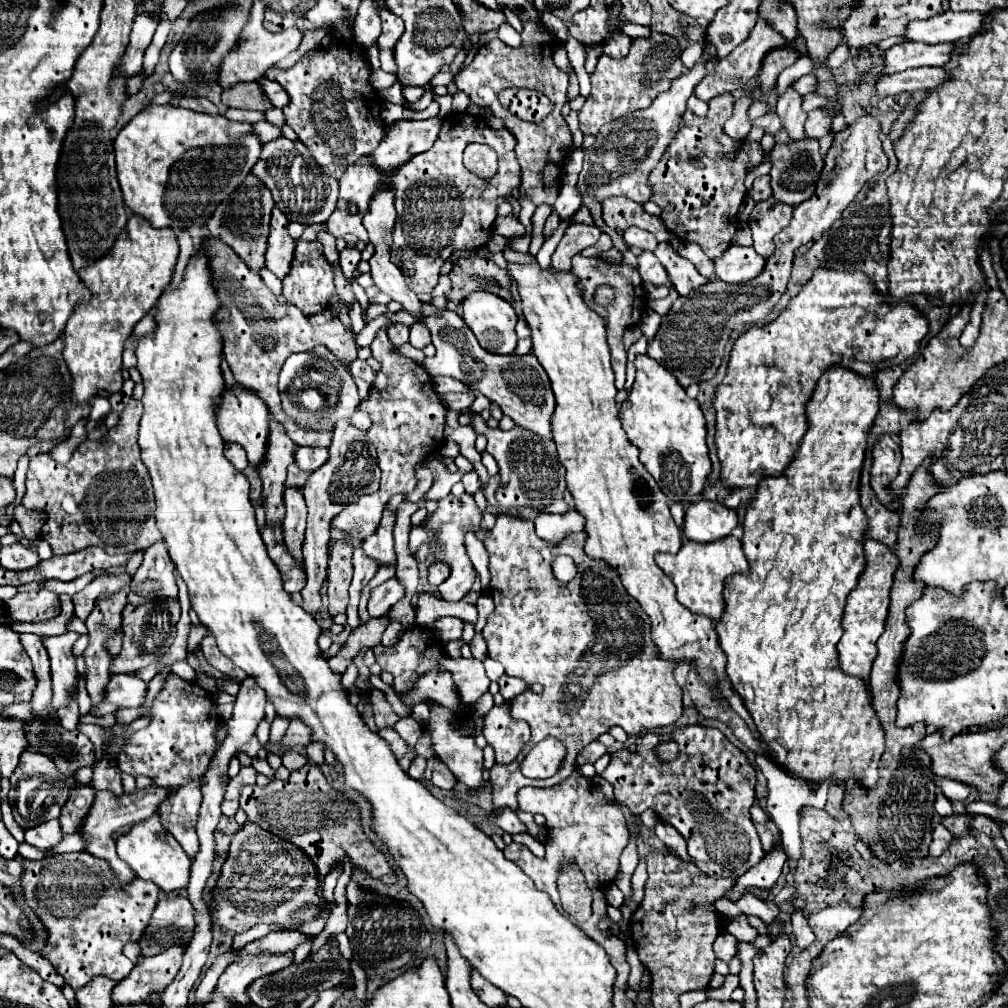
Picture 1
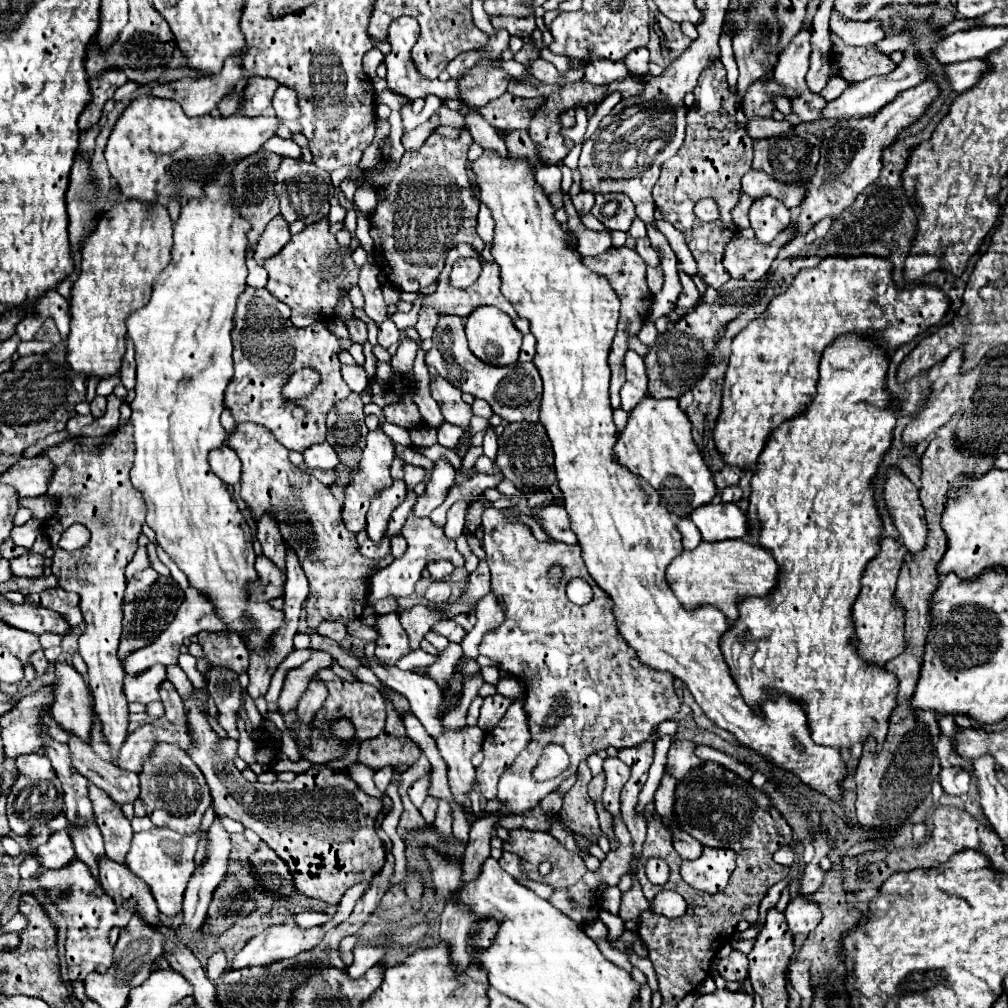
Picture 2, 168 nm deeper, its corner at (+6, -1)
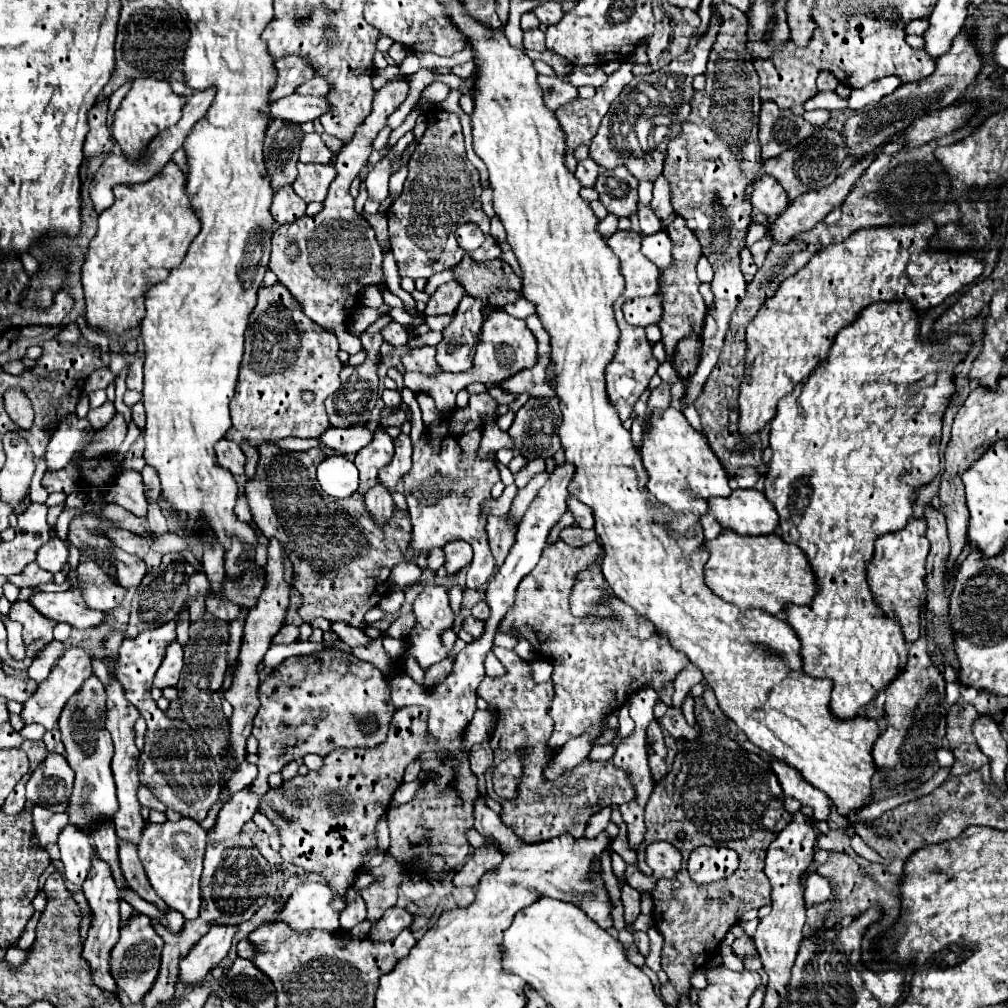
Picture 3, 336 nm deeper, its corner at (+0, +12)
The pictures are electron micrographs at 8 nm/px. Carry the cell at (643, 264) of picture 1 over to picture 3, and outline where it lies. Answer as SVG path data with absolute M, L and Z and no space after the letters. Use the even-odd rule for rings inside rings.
M638 205L638 217L640 217L640 229L642 229L644 235L654 235L654 233L658 233L662 229L660 219L654 215L652 207Z

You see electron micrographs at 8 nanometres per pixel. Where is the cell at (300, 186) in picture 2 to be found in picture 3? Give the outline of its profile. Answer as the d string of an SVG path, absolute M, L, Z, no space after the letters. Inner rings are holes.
M298 161L298 177L292 187L306 203L324 201L334 177L336 169L332 165L312 165Z

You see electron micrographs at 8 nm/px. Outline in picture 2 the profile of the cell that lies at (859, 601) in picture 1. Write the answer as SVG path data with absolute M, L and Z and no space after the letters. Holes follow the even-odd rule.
M884 538L880 542L880 552L868 562L864 570L862 590L852 606L852 620L860 642L858 650L866 660L878 666L884 666L892 656L904 652L904 608L894 600L894 592L900 568L906 564L906 554L908 548L904 548L904 544L894 538Z

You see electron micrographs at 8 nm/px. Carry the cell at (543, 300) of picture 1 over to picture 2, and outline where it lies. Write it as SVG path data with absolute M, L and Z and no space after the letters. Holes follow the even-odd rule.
M484 150L482 156L472 164L472 168L480 186L480 202L492 210L492 218L496 222L492 254L496 264L500 266L502 294L508 296L520 318L530 320L530 332L538 342L534 366L538 368L544 382L540 422L544 424L554 448L554 468L558 476L558 486L564 494L564 508L570 518L570 528L574 530L582 546L588 574L612 600L612 612L616 616L620 634L624 636L628 646L636 650L638 658L644 664L656 670L672 672L676 678L680 678L692 692L696 704L716 726L734 734L740 744L752 748L770 764L796 774L806 786L840 804L844 800L842 782L848 772L840 750L814 744L808 732L806 712L790 696L776 696L766 700L764 706L760 706L762 716L758 716L744 702L720 650L722 634L732 628L724 612L712 608L710 604L686 610L666 582L668 564L684 550L682 534L676 528L678 518L660 506L660 496L654 488L648 488L648 484L636 480L636 476L624 472L624 468L616 464L614 444L618 430L614 426L612 406L608 400L608 352L616 334L620 314L620 300L614 288L604 276L592 272L590 268L584 268L578 250L568 248L570 232L562 230L562 224L554 218L556 208L550 204L544 188L536 182L534 166L528 160L516 160L510 156L504 158L494 150Z

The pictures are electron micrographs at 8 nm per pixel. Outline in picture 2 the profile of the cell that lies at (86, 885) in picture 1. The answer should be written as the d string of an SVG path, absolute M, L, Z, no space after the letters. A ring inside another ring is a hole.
M74 860L66 868L54 872L44 870L38 880L46 890L46 898L54 906L58 906L58 910L62 910L62 916L66 918L68 924L68 940L66 940L68 978L84 980L90 972L106 972L112 964L112 946L108 942L108 932L112 930L112 926L124 928L128 920L134 916L134 912L118 908L114 900L92 878L88 866L84 866L84 862L80 860Z

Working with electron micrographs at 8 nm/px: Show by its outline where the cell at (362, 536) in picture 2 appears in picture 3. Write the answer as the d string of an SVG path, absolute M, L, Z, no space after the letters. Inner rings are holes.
M376 485L372 491L364 495L364 503L368 507L368 513L380 523L388 523L388 519L394 515L394 499L390 491L384 485Z

